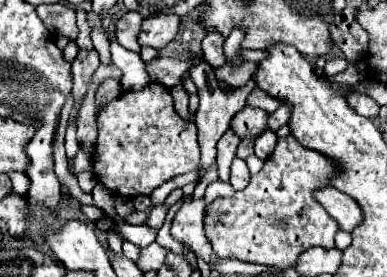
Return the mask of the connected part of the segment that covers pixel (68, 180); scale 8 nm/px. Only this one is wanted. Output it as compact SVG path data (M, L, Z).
M71 92L68 94L65 104L60 113L59 126L57 128L56 140L54 143L54 170L60 183L66 186L70 193L81 202L81 204L93 204L91 194L83 194L79 187L76 176L68 171L68 162L64 146L64 137L70 117L70 112L74 104Z

